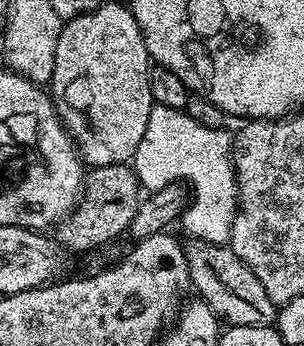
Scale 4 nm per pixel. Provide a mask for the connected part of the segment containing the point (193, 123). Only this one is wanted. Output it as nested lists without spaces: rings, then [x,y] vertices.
[[[153,105],[152,111],[150,112],[150,120],[146,120],[146,133],[142,135],[142,144],[138,144],[136,154],[130,159],[130,165],[136,172],[136,178],[139,180],[141,187],[145,191],[151,192],[161,190],[167,186],[175,186],[177,184],[183,184],[189,191],[196,190],[196,194],[204,202],[192,202],[189,201],[185,205],[182,213],[182,221],[184,220],[184,230],[189,239],[196,239],[198,241],[208,241],[214,245],[225,245],[232,241],[232,225],[234,224],[234,216],[236,215],[236,170],[232,167],[232,139],[231,133],[227,134],[227,129],[221,128],[215,130],[214,128],[206,128],[202,124],[198,124],[198,120],[194,120],[187,114],[183,109],[175,110],[174,108],[162,107],[159,105]]]

